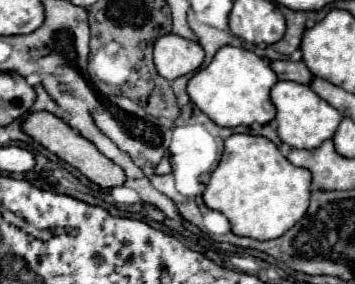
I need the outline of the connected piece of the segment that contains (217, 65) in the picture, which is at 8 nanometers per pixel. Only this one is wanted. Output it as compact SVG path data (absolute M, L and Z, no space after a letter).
M222 47L212 63L194 73L188 81L188 97L190 101L206 113L220 127L238 127L252 123L270 123L276 115L276 109L270 101L270 89L276 85L276 73L270 65L252 51L242 47Z

